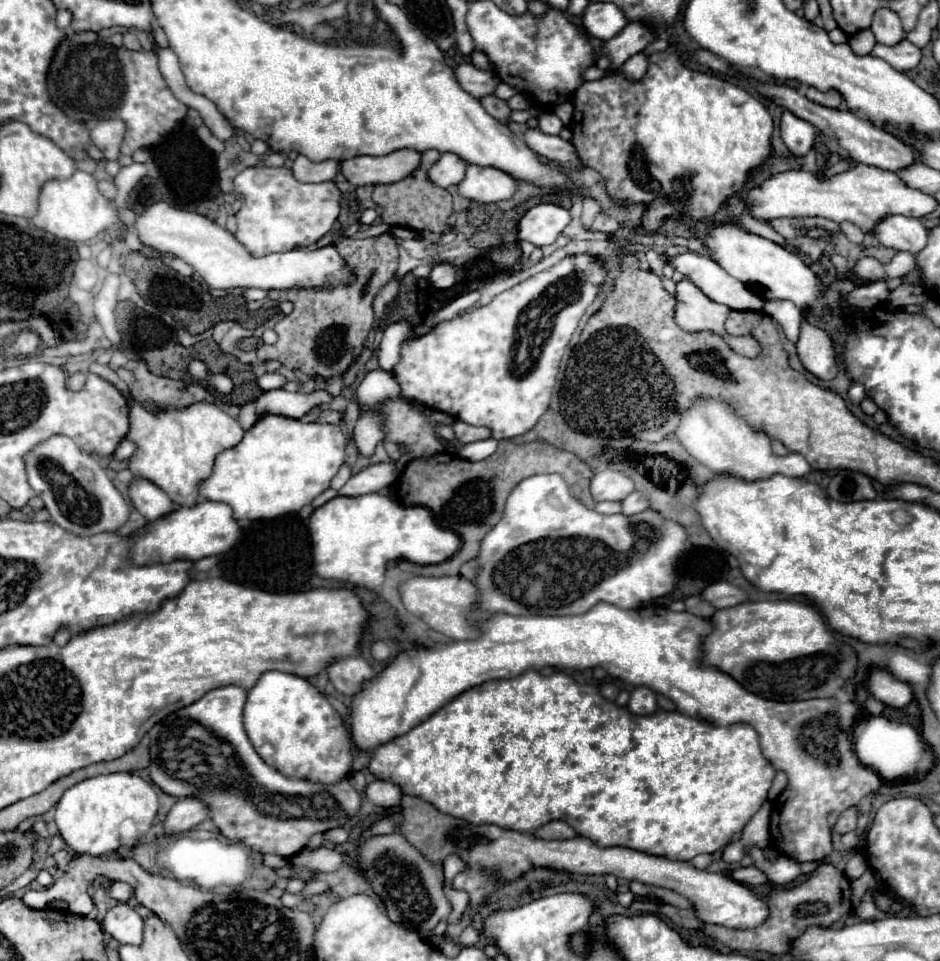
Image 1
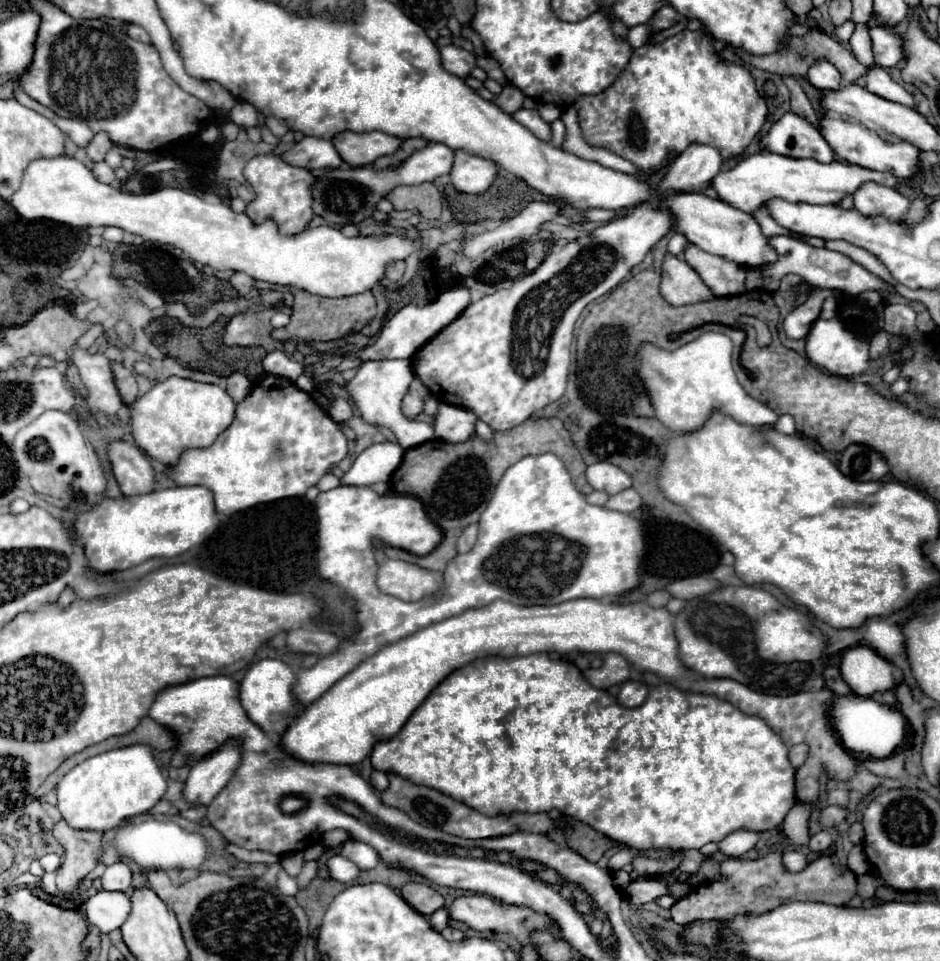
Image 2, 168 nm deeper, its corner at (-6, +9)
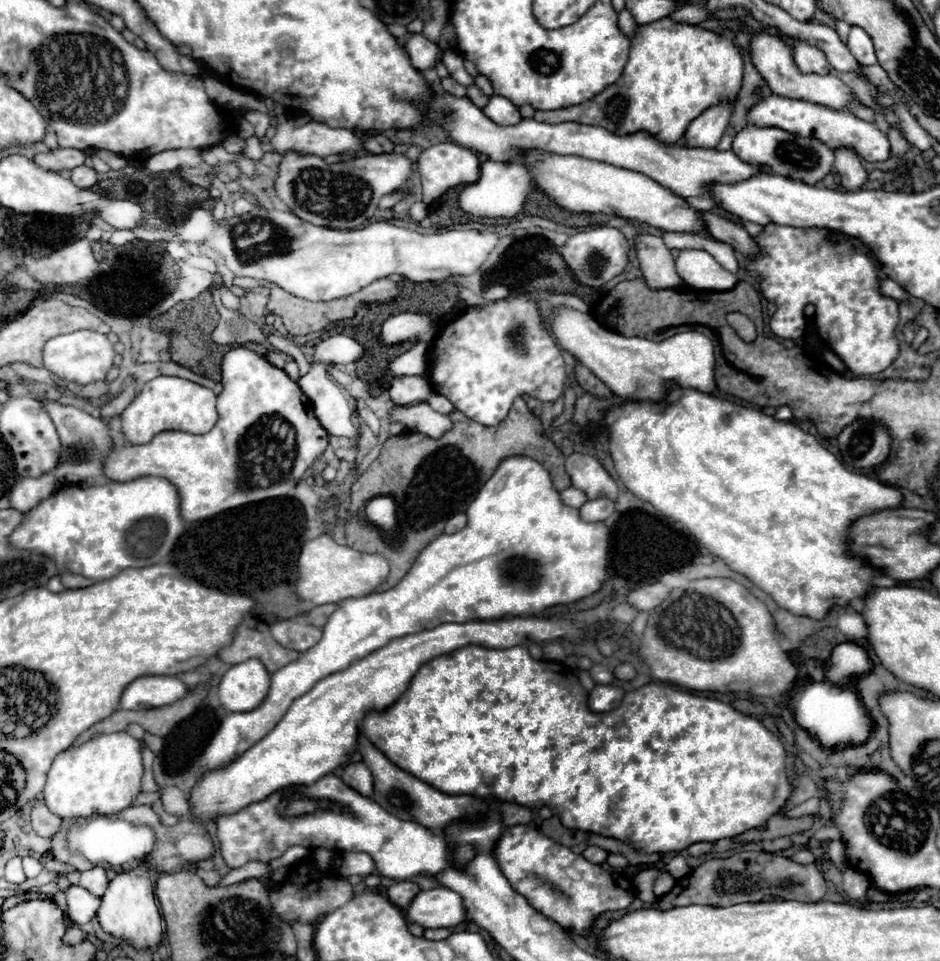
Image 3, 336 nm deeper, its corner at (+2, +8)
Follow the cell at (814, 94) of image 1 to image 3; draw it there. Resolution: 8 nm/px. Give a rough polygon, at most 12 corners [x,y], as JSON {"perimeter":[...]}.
{"perimeter":[[798,43],[794,61],[804,73],[828,75],[826,55],[808,43]]}

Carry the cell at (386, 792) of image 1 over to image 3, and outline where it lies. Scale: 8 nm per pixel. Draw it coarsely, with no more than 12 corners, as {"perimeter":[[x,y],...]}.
{"perimeter":[[364,763],[346,765],[342,779],[364,797],[372,795],[372,773]]}

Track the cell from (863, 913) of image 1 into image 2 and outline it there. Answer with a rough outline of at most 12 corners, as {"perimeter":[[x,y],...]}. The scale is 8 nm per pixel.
{"perimeter":[[872,874],[858,876],[858,896],[862,900],[874,896],[876,878]]}

